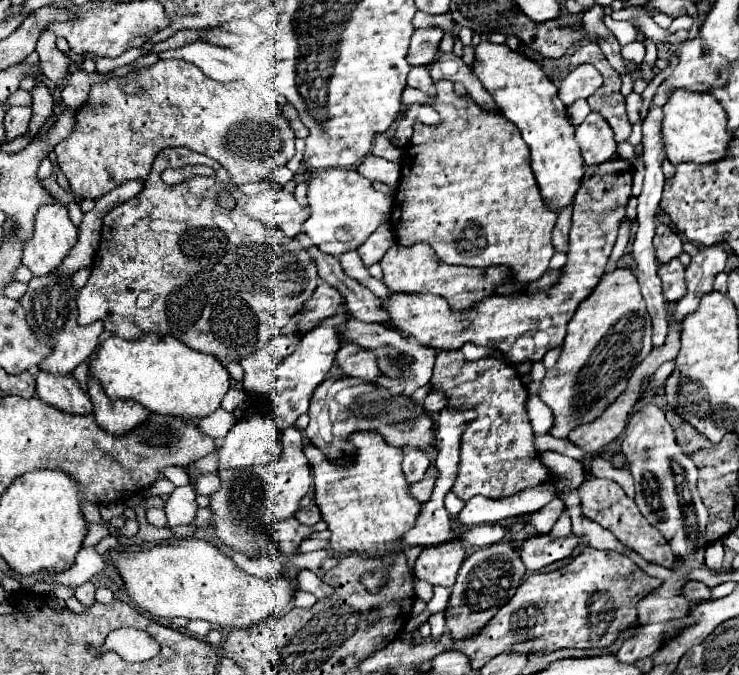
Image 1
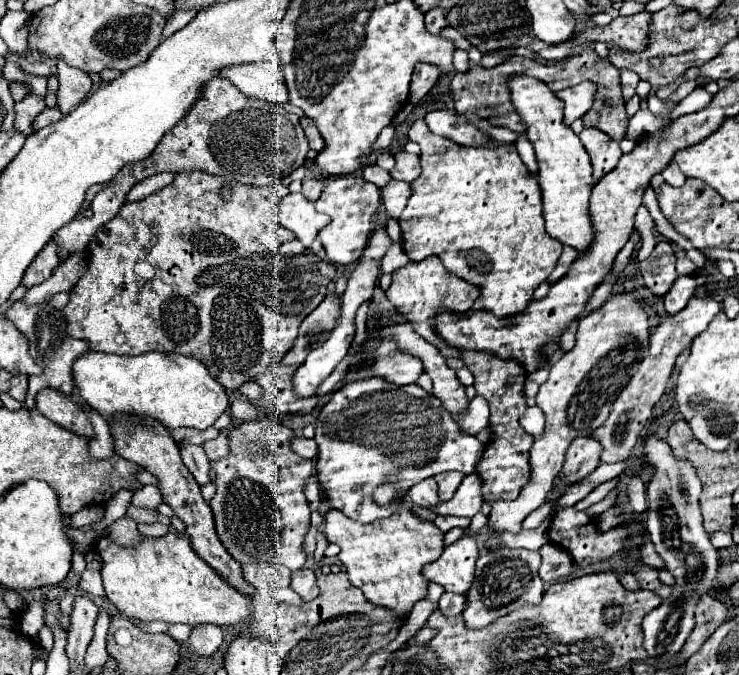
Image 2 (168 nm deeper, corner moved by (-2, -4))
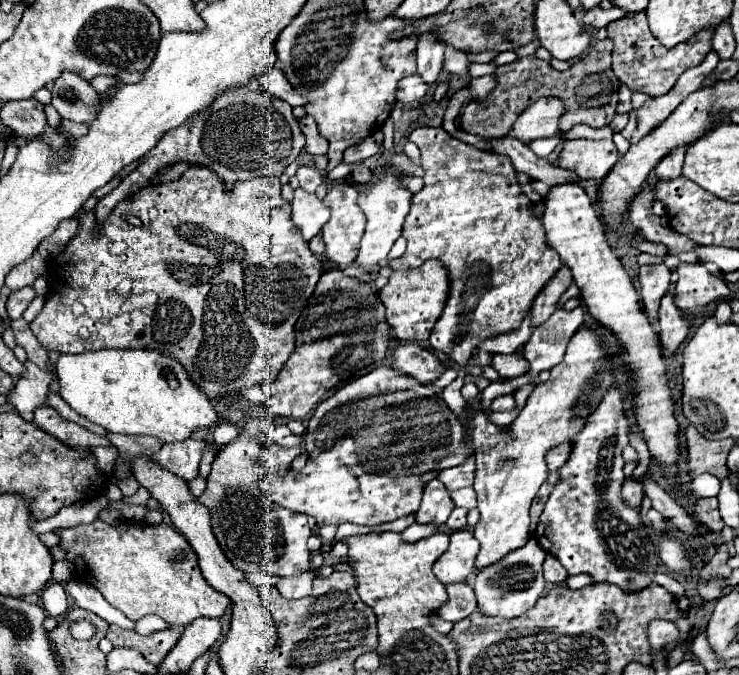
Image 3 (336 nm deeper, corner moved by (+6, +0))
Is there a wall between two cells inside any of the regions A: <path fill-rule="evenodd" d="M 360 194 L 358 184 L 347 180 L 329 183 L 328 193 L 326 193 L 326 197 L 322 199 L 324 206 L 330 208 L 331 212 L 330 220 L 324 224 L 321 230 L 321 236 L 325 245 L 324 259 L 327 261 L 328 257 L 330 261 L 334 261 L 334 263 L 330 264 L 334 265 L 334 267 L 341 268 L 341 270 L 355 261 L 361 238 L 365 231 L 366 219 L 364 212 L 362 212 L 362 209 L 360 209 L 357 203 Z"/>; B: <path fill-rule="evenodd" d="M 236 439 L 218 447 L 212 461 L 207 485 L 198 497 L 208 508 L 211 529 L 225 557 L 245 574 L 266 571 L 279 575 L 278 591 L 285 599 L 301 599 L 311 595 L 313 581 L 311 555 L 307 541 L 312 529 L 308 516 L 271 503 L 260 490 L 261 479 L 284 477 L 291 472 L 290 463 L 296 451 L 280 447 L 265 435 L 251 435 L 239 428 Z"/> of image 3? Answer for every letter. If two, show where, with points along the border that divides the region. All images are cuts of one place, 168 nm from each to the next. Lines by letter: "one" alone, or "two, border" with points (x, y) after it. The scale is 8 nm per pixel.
A: one
B: two, border (311, 568), (307, 568), (296, 575), (281, 578)

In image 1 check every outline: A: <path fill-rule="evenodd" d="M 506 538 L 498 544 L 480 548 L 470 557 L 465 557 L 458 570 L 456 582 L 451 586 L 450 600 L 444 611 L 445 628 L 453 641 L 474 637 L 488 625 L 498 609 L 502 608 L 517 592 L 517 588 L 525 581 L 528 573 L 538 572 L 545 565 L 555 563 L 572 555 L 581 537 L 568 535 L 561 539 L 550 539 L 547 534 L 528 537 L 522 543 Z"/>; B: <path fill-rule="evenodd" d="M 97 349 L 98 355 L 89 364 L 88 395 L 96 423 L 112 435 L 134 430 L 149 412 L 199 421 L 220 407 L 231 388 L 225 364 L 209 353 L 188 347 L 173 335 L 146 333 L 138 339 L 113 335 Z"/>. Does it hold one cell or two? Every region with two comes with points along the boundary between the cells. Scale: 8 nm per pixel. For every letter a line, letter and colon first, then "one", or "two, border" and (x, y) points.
A: two, border (519, 544), (517, 547), (518, 554), (528, 572)
B: two, border (90, 373), (97, 379), (107, 396), (112, 399), (133, 399), (149, 411)

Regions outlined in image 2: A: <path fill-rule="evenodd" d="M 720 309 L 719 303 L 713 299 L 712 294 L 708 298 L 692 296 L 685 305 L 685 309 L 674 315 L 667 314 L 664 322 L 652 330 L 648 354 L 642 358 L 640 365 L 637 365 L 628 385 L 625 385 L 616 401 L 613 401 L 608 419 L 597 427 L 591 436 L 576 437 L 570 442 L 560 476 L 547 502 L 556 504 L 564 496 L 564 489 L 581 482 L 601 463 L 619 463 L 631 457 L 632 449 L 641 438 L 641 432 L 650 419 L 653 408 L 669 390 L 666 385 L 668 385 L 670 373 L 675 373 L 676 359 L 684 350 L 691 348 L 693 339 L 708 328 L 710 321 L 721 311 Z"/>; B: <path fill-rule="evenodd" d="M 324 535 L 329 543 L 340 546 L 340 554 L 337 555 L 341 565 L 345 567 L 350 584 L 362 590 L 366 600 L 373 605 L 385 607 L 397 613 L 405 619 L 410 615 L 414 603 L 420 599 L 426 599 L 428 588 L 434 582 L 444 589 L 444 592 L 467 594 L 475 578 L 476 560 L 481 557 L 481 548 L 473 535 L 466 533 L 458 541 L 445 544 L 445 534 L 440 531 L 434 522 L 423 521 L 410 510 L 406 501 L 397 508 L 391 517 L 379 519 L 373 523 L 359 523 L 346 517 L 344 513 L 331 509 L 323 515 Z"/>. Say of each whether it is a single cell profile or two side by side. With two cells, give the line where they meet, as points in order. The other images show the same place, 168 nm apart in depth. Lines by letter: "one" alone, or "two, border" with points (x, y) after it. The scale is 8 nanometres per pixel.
A: two, border (590, 436), (601, 445), (599, 453), (599, 460), (601, 462)
B: two, border (446, 545), (440, 556), (429, 562), (422, 569), (422, 573), (430, 582)

